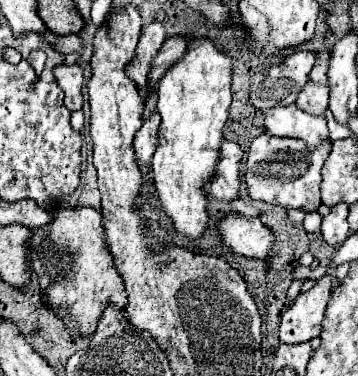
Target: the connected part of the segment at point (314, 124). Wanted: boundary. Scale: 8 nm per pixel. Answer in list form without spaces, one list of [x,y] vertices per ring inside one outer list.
[[[296,105],[274,107],[266,111],[264,127],[270,135],[276,135],[276,137],[302,139],[308,145],[308,149],[316,149],[318,145],[330,139],[326,119],[304,113]]]

